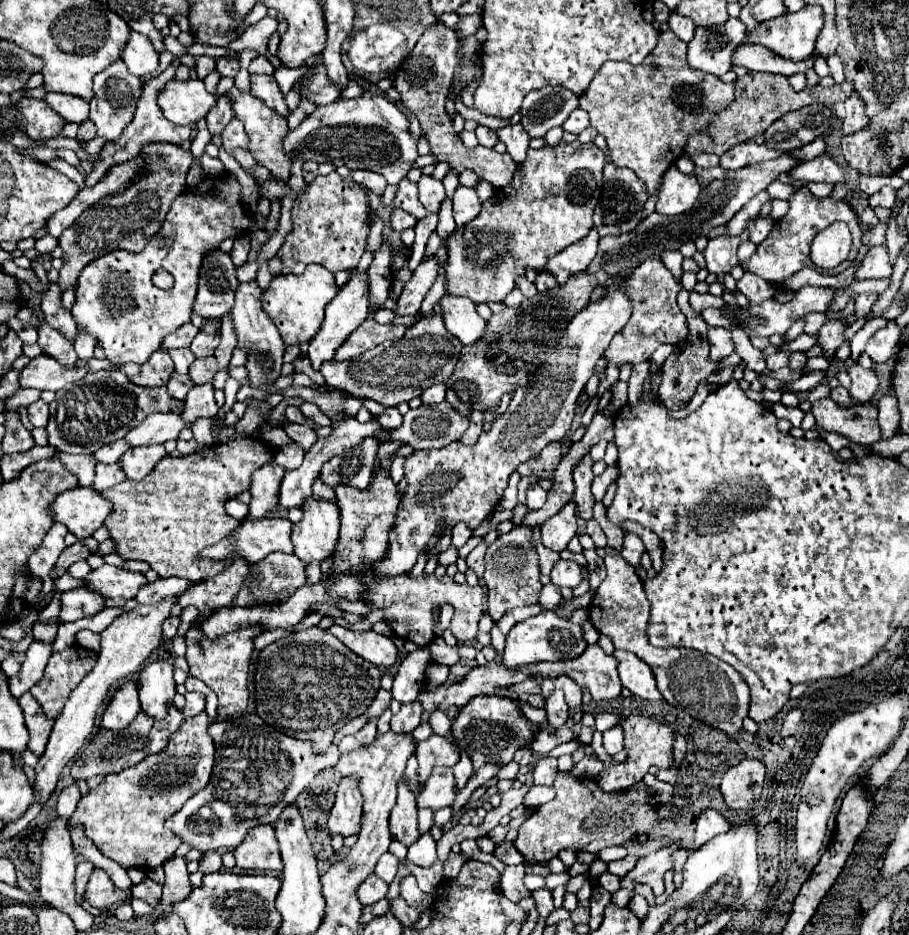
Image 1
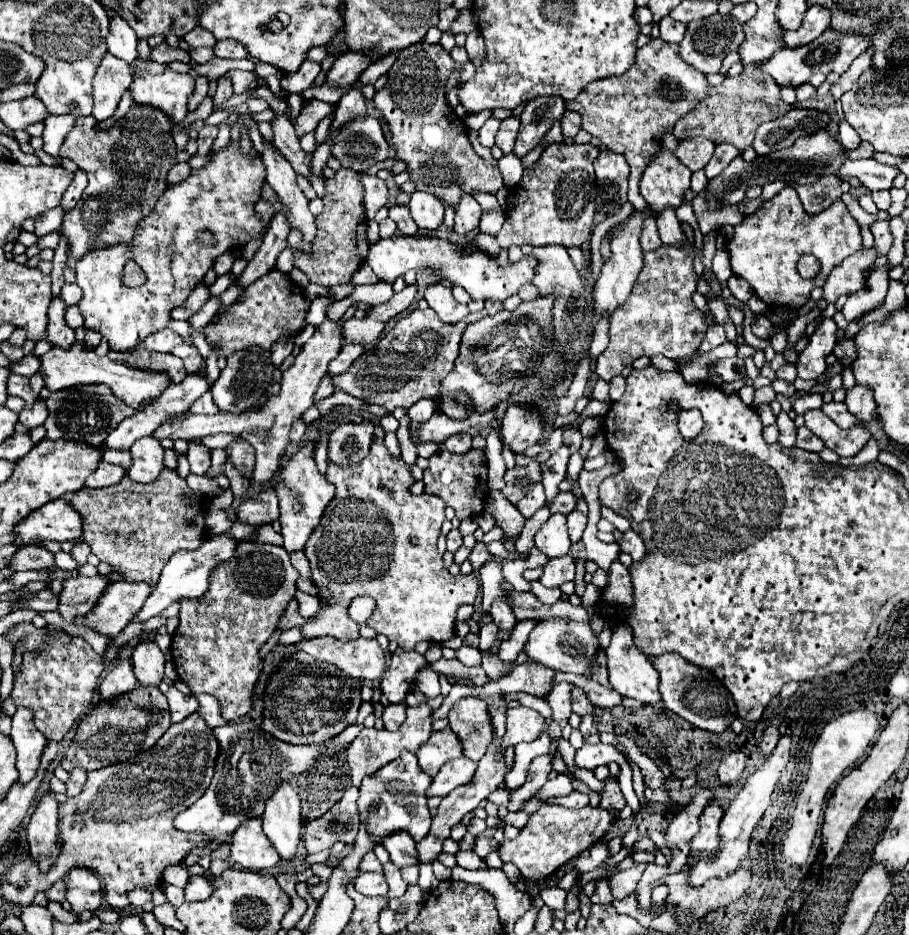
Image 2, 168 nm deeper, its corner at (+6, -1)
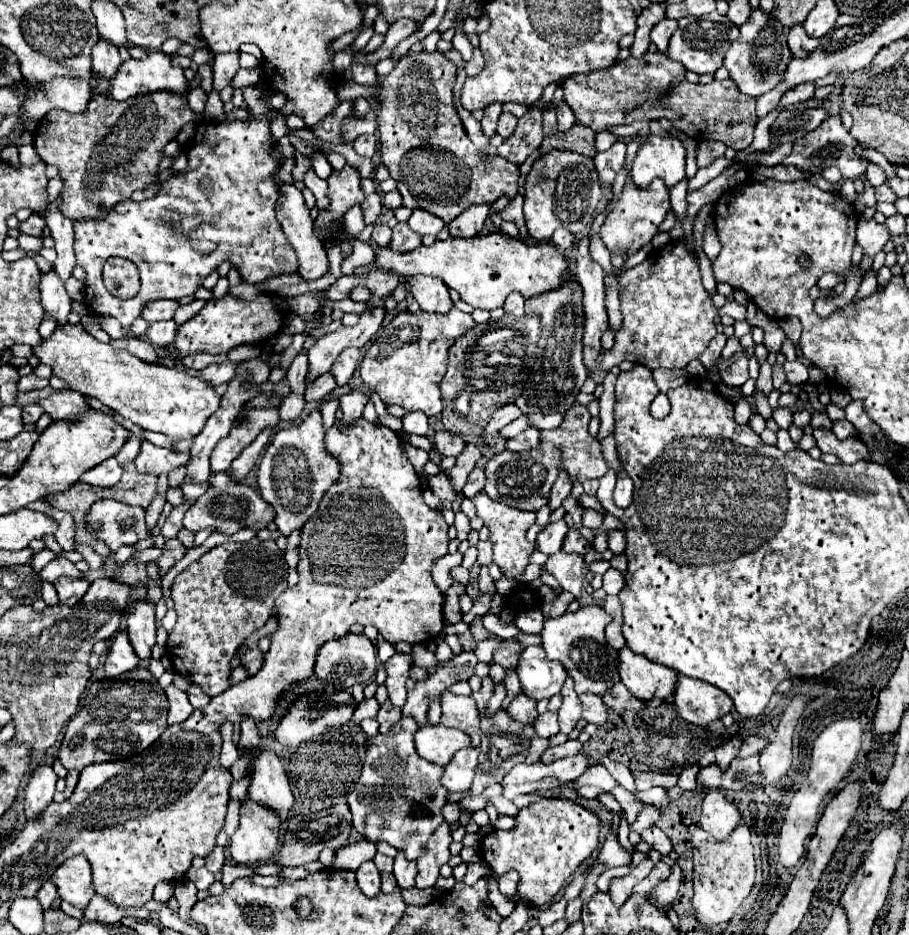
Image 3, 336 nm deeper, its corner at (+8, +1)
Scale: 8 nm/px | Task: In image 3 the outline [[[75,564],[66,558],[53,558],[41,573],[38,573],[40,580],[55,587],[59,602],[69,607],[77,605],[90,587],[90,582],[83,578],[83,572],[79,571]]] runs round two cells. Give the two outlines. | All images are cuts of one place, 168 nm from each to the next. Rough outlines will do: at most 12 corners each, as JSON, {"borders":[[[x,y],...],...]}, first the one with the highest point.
{"borders":[[[53,558],[38,573],[54,583],[60,576],[83,578],[83,572],[66,558]],[[60,576],[52,585],[59,602],[73,607],[85,595],[85,578]]]}

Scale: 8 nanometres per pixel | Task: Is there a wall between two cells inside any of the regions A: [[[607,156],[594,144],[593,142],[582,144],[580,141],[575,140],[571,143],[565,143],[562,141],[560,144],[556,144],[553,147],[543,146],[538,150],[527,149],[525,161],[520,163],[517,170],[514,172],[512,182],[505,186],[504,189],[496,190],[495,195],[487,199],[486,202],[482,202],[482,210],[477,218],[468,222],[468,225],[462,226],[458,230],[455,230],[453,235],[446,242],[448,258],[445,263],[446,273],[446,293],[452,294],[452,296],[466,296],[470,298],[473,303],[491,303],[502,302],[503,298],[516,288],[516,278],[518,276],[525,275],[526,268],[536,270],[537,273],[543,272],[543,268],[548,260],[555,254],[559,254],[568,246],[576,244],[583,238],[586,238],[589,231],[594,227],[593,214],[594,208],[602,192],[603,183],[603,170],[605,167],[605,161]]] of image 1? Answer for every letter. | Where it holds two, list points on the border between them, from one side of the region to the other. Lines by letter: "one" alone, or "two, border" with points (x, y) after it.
A: one

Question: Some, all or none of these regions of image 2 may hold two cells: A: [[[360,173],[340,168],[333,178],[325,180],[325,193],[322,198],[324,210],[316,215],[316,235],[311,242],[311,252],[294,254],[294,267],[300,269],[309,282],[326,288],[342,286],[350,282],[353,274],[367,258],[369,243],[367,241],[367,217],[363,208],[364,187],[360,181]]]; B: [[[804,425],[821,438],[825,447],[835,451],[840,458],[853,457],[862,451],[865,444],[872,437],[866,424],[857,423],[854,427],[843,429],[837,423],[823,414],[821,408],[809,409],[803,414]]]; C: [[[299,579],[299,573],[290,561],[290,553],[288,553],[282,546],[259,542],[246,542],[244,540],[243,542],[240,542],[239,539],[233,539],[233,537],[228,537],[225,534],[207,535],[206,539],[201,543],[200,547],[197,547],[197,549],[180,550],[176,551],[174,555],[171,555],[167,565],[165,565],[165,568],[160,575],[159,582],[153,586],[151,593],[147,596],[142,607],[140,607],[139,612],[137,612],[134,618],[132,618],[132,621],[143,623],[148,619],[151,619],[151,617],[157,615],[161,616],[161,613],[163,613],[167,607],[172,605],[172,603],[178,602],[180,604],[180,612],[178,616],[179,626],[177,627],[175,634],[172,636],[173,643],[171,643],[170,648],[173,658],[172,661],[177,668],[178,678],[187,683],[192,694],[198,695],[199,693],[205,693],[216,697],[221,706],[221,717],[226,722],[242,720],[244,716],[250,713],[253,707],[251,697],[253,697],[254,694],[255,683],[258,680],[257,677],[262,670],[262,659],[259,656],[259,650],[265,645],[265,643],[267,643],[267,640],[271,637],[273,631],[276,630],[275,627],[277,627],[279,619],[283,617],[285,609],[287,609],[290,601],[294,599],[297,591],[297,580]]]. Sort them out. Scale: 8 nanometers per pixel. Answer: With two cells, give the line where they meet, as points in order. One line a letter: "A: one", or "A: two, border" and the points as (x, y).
A: one
B: one
C: two, border (240, 542), (234, 554), (211, 573), (207, 590), (197, 597), (185, 597), (179, 603)

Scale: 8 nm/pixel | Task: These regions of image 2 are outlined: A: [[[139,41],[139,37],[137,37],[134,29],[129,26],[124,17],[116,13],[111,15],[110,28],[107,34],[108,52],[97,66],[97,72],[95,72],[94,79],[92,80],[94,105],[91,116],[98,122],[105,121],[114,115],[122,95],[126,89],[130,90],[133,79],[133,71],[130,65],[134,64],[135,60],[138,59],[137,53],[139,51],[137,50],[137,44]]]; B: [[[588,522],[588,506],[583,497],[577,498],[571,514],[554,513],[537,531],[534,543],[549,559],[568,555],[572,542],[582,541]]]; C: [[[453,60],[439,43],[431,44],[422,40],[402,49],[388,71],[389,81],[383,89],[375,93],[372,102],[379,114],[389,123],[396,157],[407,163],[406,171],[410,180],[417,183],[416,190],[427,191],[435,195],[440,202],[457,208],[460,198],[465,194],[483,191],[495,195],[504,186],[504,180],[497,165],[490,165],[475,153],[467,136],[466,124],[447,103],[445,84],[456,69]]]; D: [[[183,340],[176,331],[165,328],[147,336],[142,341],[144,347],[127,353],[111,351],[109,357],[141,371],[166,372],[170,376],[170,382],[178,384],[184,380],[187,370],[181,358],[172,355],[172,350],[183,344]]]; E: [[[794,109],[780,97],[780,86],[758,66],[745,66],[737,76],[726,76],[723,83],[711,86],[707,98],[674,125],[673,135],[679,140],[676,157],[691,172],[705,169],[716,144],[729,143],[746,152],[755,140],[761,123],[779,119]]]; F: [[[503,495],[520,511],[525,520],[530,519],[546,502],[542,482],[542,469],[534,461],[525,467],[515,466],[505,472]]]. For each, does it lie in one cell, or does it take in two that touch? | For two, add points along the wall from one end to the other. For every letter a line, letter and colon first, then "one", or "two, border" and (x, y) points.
A: two, border (107, 52), (121, 58), (129, 65)
B: two, border (566, 514), (567, 533), (571, 542)
C: one
D: two, border (143, 347), (160, 352), (171, 352)
E: two, border (679, 141), (682, 138), (700, 135), (708, 138), (715, 144)
F: one

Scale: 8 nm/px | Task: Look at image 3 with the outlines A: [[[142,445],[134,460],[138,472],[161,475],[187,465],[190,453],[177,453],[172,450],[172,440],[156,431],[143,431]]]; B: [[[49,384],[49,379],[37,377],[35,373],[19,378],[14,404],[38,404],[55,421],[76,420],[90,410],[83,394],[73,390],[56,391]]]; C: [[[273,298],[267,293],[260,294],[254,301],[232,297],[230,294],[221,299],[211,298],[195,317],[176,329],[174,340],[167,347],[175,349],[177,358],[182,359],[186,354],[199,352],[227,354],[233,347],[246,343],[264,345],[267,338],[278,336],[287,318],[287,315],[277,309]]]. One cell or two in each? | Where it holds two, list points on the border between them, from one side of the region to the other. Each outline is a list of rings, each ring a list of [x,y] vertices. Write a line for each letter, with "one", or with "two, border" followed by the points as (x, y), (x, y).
A: two, border (142, 440), (157, 445), (171, 448)
B: two, border (48, 386), (25, 391), (17, 390)
C: one

